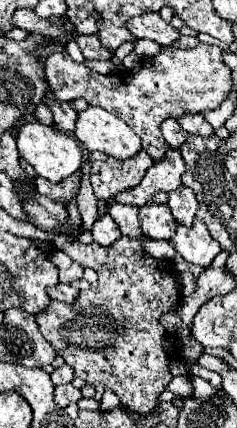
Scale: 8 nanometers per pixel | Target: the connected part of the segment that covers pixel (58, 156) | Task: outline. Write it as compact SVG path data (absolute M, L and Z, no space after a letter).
M27 123L19 129L17 149L19 149L19 155L33 165L35 175L43 177L51 183L59 183L65 177L79 171L81 161L83 161L79 143L71 135L65 135L65 133L57 131L55 127L47 127L47 125L41 125L41 123Z

